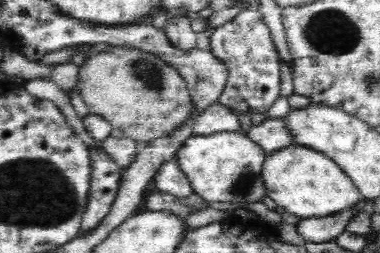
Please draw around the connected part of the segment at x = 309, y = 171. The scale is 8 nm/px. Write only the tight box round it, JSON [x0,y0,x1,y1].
[264,144,363,217]

